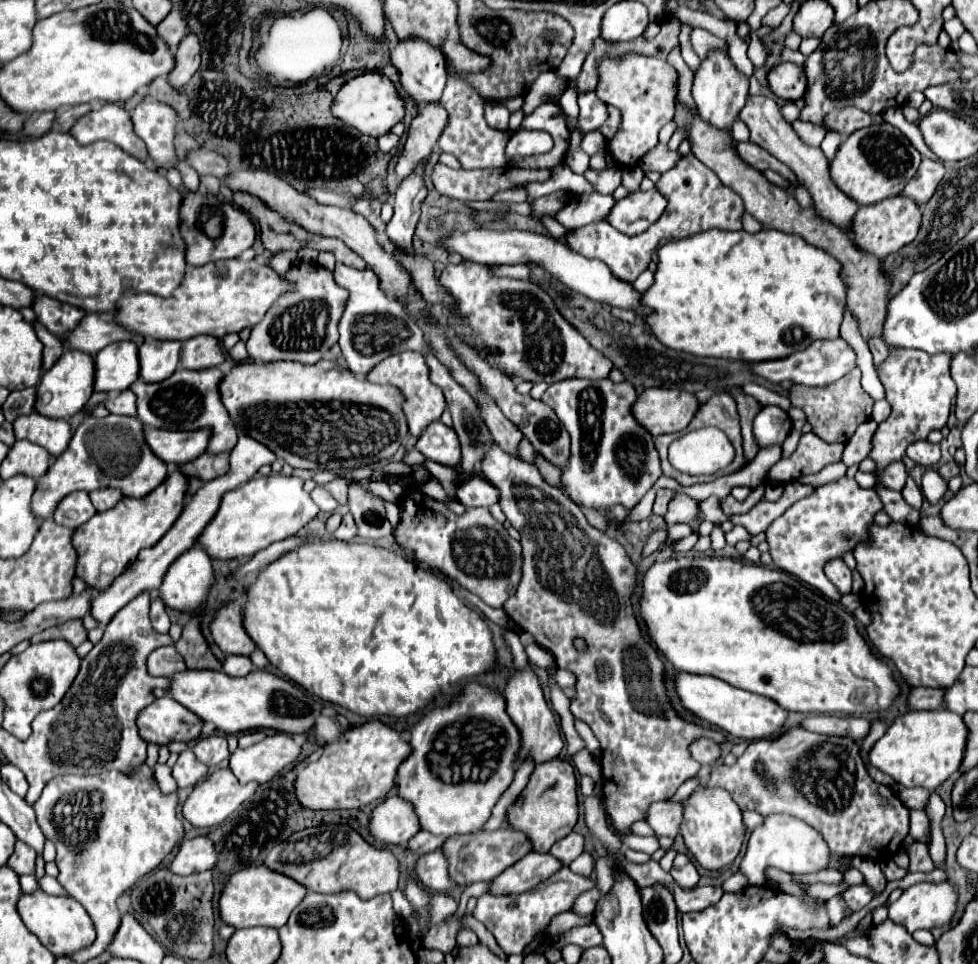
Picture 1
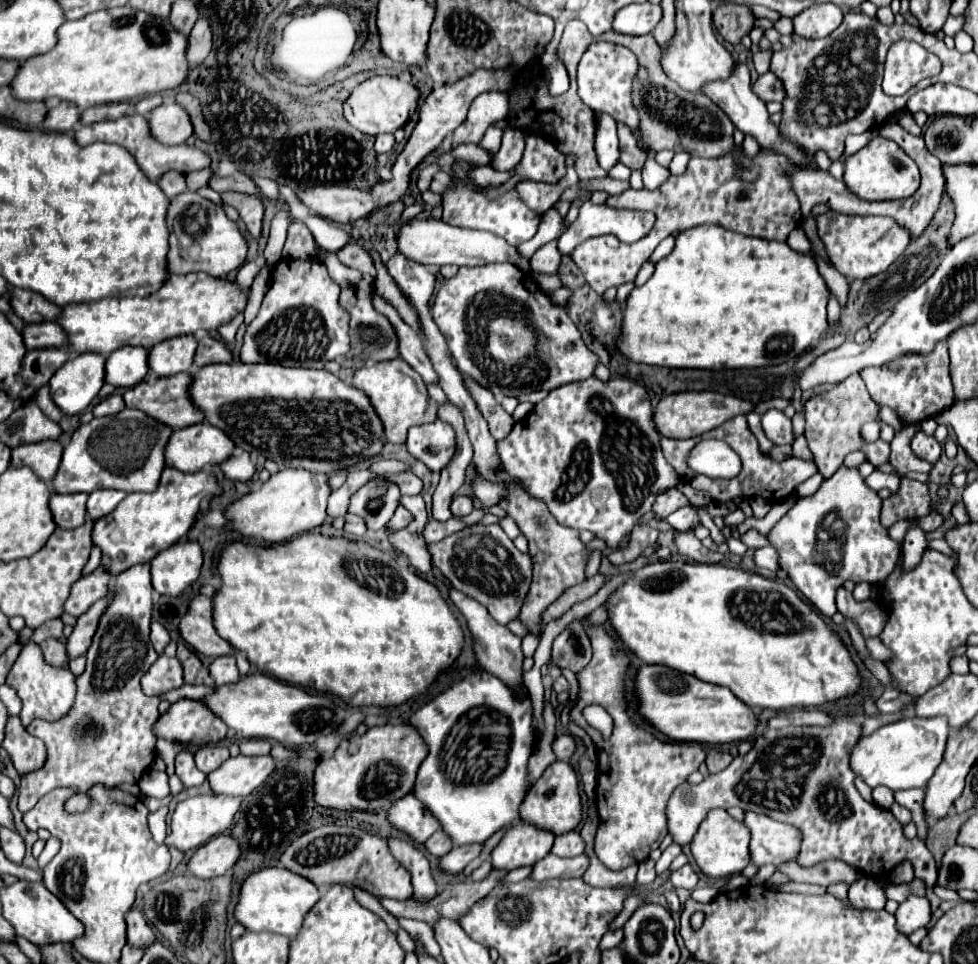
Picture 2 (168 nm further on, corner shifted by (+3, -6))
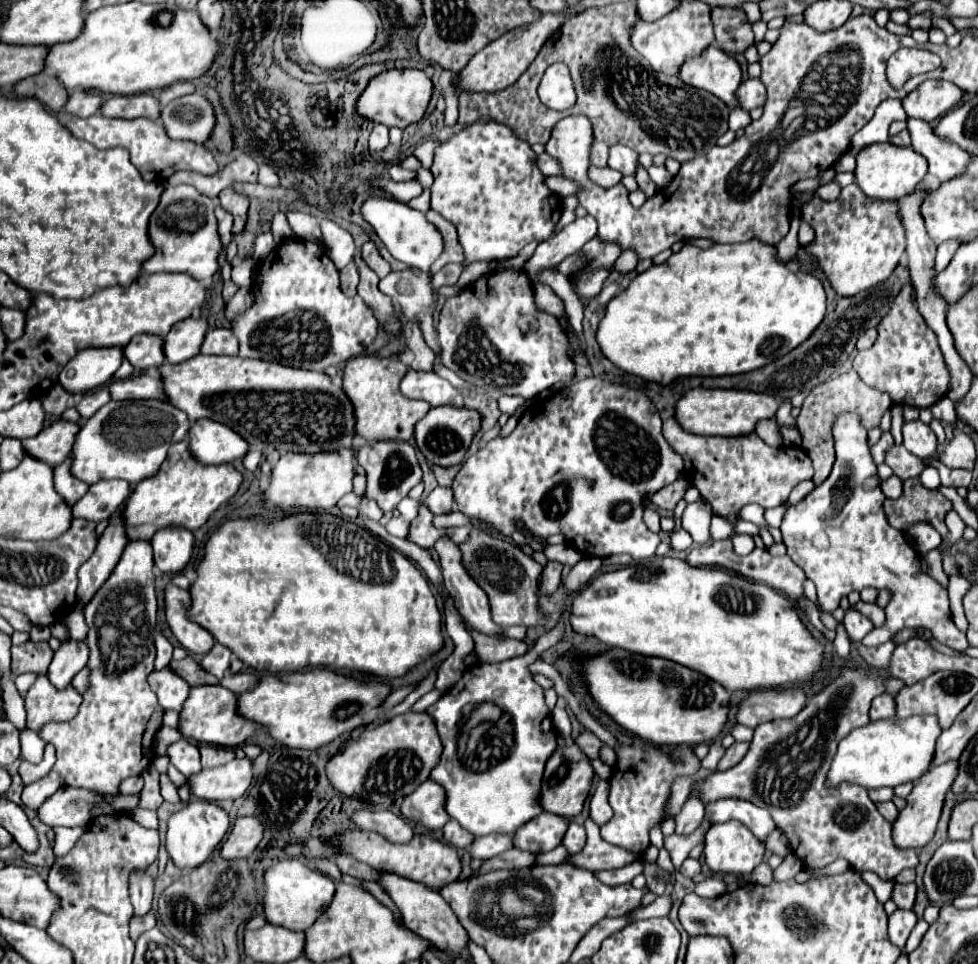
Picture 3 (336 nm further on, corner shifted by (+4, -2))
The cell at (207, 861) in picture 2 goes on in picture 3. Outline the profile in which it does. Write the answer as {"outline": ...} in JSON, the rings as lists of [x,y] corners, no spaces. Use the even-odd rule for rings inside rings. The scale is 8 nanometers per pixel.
{"outline":[[[240,817],[226,835],[220,847],[220,857],[224,859],[244,859],[248,857],[262,837],[262,825],[256,817]]]}

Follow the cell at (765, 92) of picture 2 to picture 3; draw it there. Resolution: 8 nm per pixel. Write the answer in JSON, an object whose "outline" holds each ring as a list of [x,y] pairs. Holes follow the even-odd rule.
{"outline":[[[746,79],[740,85],[740,105],[750,111],[754,107],[762,107],[766,103],[766,87],[760,79]]]}

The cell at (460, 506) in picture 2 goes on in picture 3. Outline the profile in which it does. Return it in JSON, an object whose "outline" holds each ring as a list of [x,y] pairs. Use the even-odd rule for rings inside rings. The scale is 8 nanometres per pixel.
{"outline":[[[436,487],[436,489],[428,495],[426,505],[432,507],[432,513],[434,513],[434,515],[444,515],[444,513],[454,511],[454,509],[456,509],[456,499],[454,499],[452,487]]]}

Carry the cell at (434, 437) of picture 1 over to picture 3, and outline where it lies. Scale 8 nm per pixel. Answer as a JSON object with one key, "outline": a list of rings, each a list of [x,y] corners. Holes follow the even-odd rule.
{"outline":[[[432,407],[424,419],[416,423],[414,439],[420,449],[420,453],[426,457],[426,461],[440,465],[440,467],[450,467],[456,465],[464,459],[466,449],[470,447],[470,441],[474,433],[480,427],[480,415],[472,409],[456,409],[456,407]]]}

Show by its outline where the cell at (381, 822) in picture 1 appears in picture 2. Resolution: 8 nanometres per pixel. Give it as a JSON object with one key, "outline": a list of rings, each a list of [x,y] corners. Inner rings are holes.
{"outline":[[[413,793],[405,795],[391,807],[389,821],[417,843],[425,843],[441,827],[433,813],[429,813]]]}

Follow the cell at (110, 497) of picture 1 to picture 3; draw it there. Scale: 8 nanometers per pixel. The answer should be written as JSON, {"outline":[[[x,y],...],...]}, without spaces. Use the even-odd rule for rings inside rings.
{"outline":[[[98,481],[96,485],[90,485],[88,493],[72,507],[72,513],[74,517],[98,523],[110,519],[128,495],[130,485],[126,481]]]}

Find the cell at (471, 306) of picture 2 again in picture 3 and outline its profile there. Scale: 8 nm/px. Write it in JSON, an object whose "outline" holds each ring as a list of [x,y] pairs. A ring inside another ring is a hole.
{"outline":[[[498,269],[482,275],[458,295],[448,297],[438,321],[438,341],[442,349],[442,365],[458,373],[470,385],[480,387],[492,397],[520,395],[530,399],[556,383],[572,383],[576,369],[568,357],[568,337],[558,325],[558,319],[540,311],[534,301],[534,291],[526,271]]]}

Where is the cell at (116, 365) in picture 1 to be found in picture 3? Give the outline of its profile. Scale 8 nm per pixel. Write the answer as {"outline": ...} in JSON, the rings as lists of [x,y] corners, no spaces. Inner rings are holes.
{"outline":[[[132,337],[124,347],[124,359],[130,361],[134,369],[148,369],[164,363],[164,353],[160,353],[160,337]]]}

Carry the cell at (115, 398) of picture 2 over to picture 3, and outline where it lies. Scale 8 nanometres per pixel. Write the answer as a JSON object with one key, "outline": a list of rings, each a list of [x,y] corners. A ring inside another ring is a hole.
{"outline":[[[106,387],[86,393],[86,395],[82,397],[82,401],[76,405],[76,409],[78,409],[80,415],[82,415],[82,421],[86,421],[88,417],[92,417],[92,415],[94,415],[102,405],[106,405],[110,399],[112,399],[112,397],[110,397],[110,391],[108,391]]]}

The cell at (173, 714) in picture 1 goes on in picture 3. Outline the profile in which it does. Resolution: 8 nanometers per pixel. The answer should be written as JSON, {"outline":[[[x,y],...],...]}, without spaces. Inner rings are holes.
{"outline":[[[204,685],[204,687],[192,687],[188,699],[182,705],[178,731],[182,737],[192,739],[198,743],[214,743],[224,747],[238,747],[242,745],[254,731],[258,729],[256,723],[244,721],[240,715],[236,715],[236,697],[228,689],[220,685]]]}

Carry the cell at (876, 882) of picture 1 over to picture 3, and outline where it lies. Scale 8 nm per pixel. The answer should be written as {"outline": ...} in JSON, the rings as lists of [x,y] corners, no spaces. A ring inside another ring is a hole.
{"outline":[[[774,831],[772,837],[768,837],[768,841],[766,841],[766,849],[784,859],[788,855],[788,841],[784,839],[784,835],[780,831]]]}

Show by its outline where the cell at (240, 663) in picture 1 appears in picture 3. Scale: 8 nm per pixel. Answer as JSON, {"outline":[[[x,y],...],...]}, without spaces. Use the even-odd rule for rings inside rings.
{"outline":[[[216,643],[216,645],[204,655],[202,667],[204,667],[208,673],[212,673],[214,677],[222,679],[224,673],[226,673],[226,669],[230,667],[230,657],[232,657],[232,651],[230,651],[228,647]]]}

